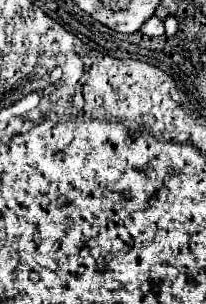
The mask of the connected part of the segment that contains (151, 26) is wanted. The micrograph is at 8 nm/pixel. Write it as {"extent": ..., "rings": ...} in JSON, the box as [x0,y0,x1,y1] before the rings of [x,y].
{"extent":[141,16,165,36],"rings":[[[151,16],[151,18],[141,26],[141,32],[147,34],[147,36],[163,36],[163,34],[165,34],[163,20],[159,20],[157,16]]]}

